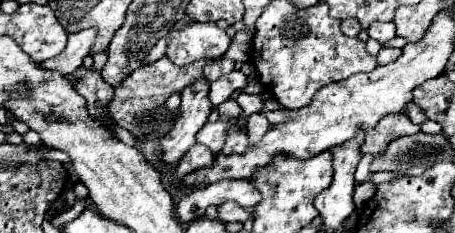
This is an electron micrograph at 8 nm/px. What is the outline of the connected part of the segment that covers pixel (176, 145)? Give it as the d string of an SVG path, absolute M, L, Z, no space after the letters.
M204 78L202 82L198 82L198 86L188 86L186 90L182 90L182 104L176 122L172 130L166 132L160 140L162 160L166 164L176 166L178 158L182 158L192 148L192 144L196 144L196 134L208 122L208 114L212 110L208 88L210 86Z

